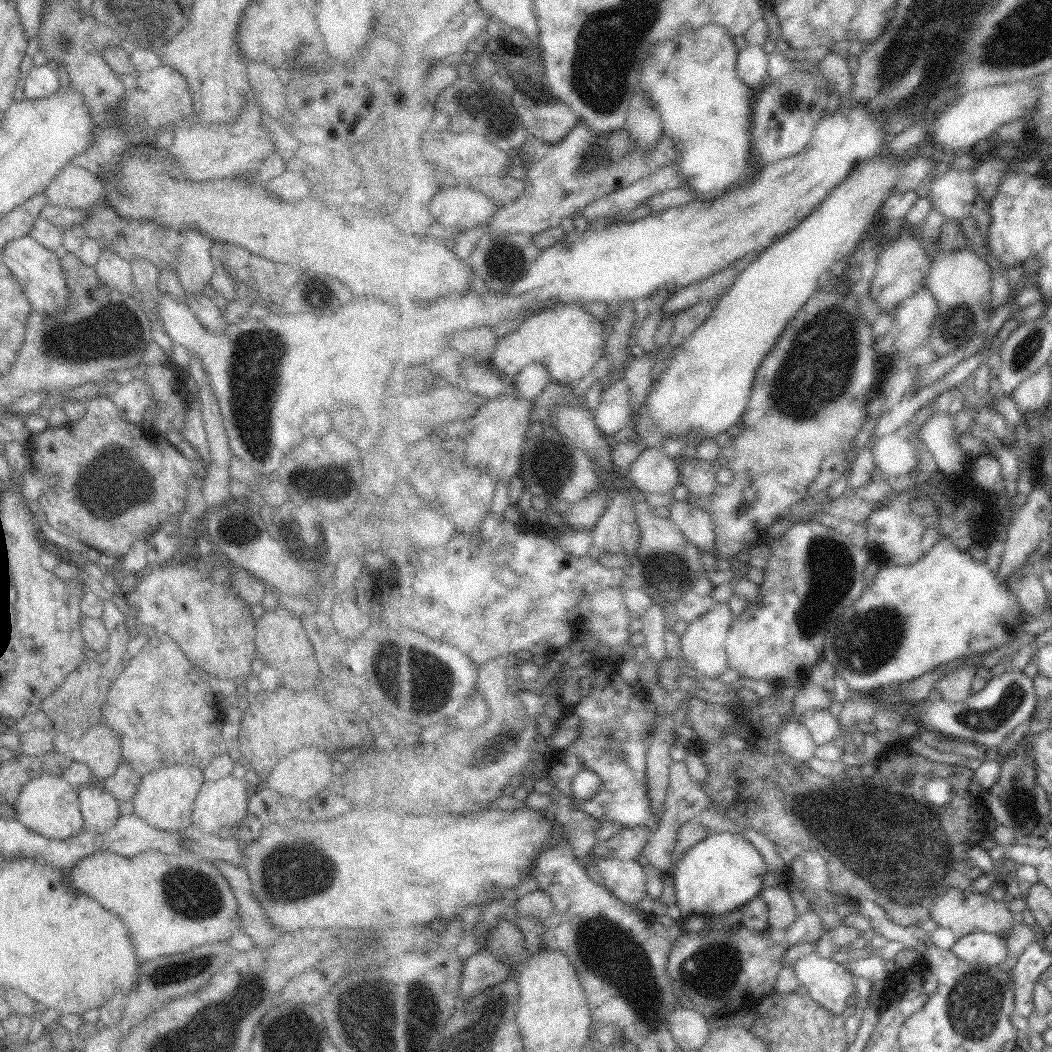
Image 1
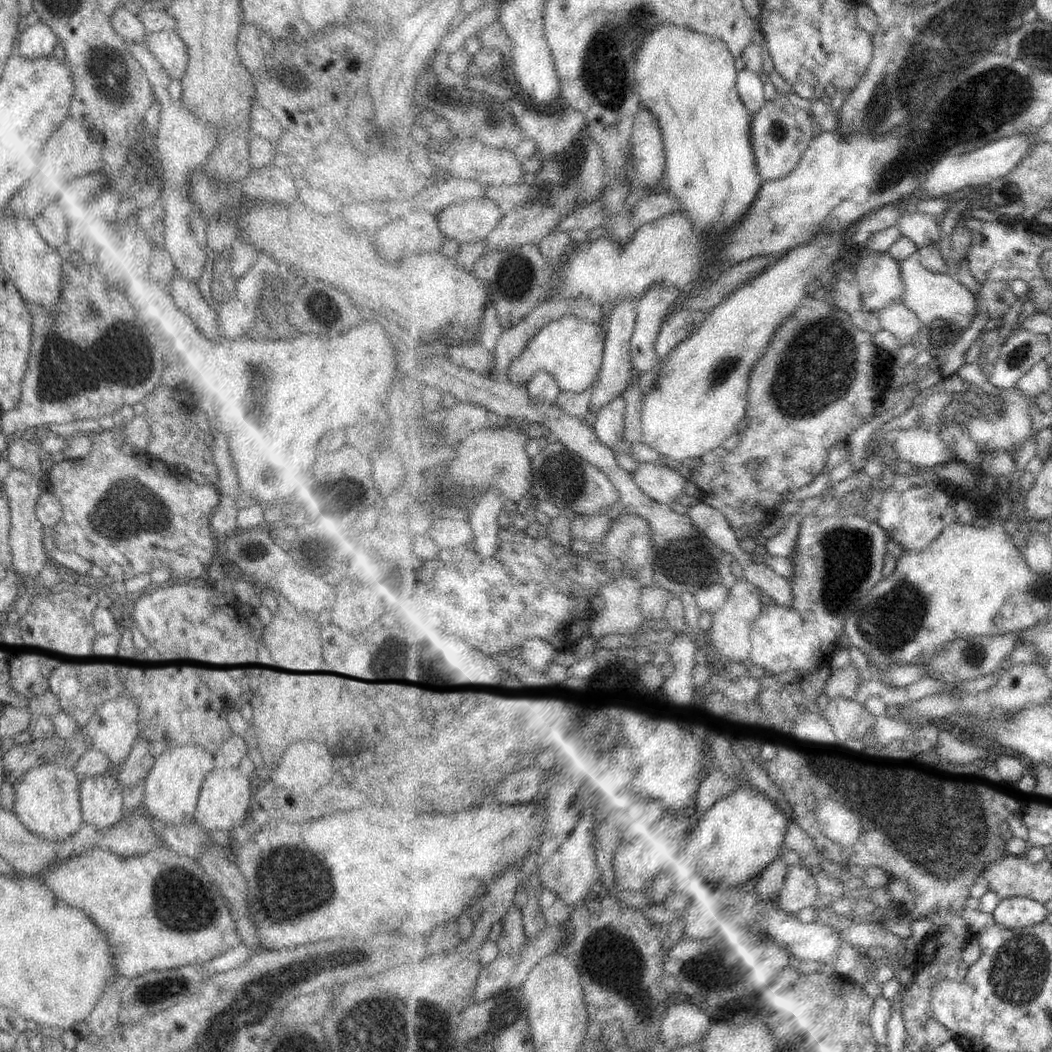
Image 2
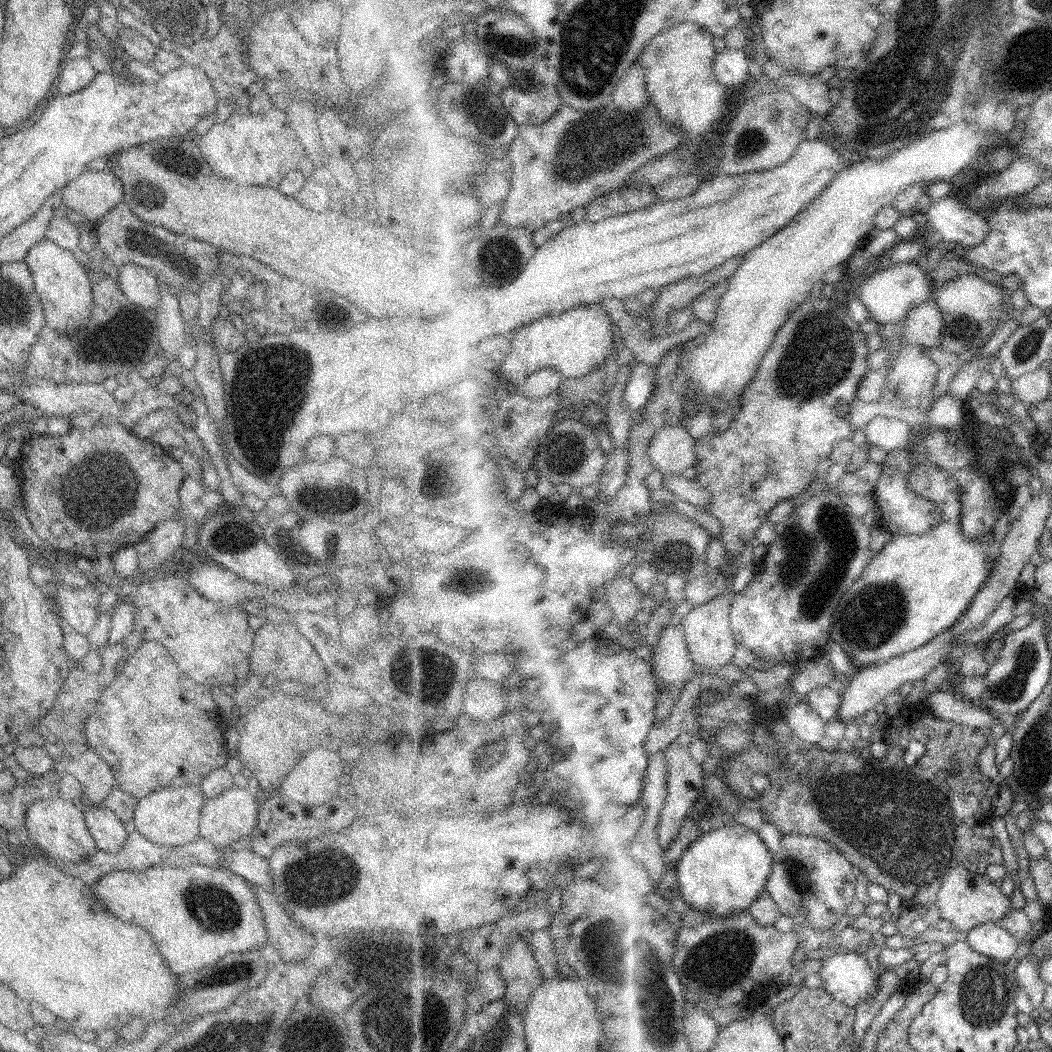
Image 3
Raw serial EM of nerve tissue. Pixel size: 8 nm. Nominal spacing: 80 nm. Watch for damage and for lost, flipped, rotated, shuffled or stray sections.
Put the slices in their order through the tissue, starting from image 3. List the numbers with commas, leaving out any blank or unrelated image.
3, 1, 2

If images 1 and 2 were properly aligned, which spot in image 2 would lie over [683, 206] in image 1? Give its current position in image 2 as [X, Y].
[679, 212]

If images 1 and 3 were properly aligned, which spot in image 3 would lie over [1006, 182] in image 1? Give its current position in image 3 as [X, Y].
[996, 206]

